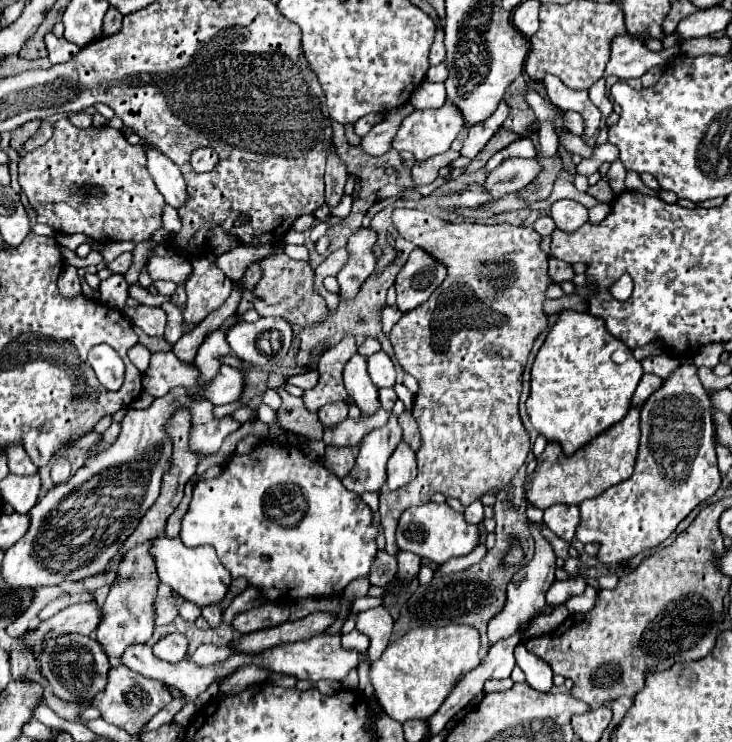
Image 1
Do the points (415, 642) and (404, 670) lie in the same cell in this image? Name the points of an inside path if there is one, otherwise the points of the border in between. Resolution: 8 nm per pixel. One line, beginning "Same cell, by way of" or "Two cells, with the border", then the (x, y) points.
Same cell, by way of (408, 656)

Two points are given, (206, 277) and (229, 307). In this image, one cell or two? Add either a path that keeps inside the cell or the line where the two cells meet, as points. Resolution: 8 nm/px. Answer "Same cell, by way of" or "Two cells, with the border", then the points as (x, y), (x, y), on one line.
Two cells, with the border (195, 328), (195, 326), (198, 326), (226, 302), (226, 299), (230, 297), (233, 291), (233, 286), (235, 286)

